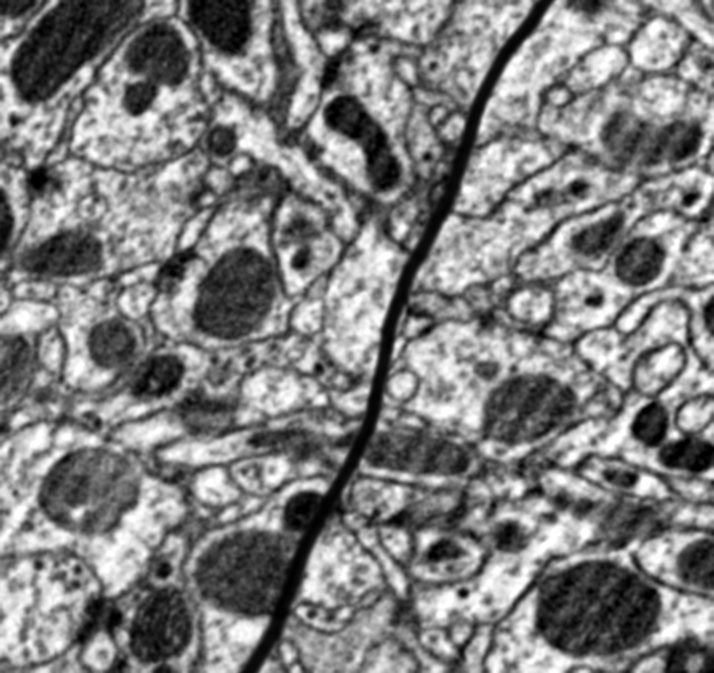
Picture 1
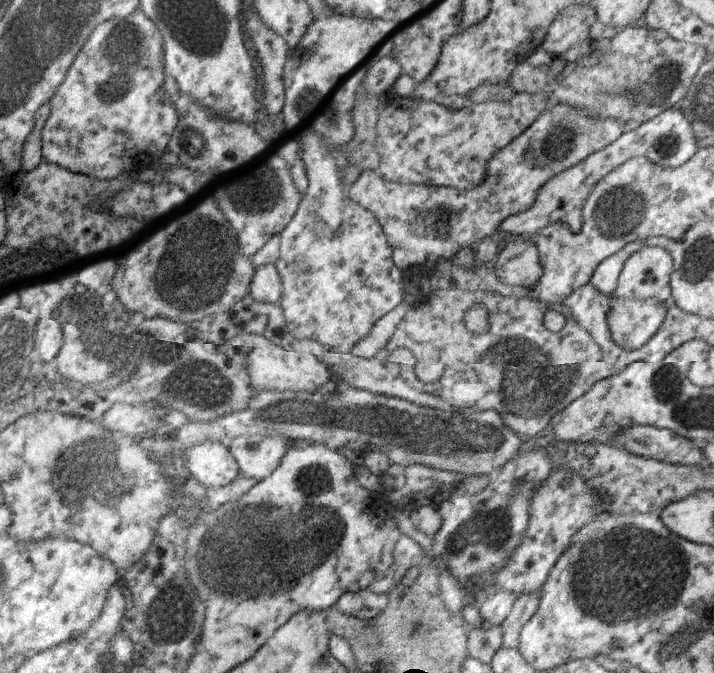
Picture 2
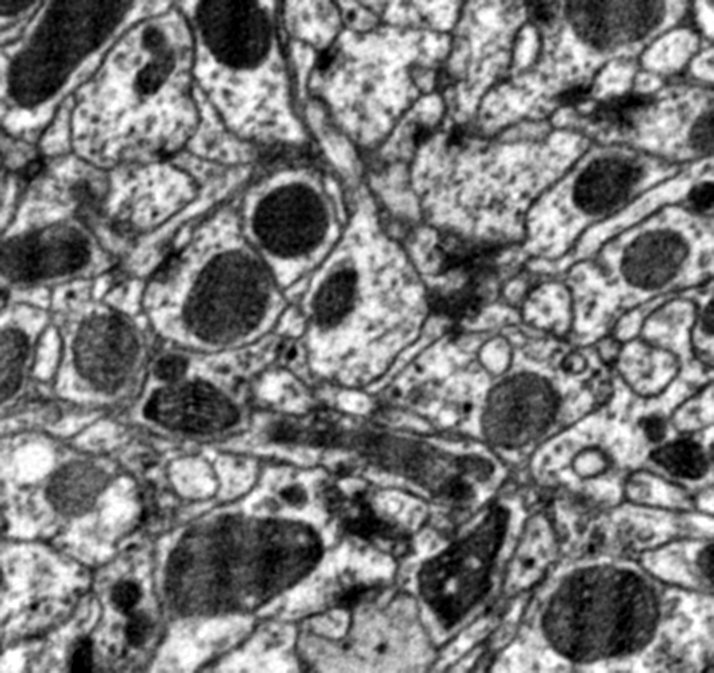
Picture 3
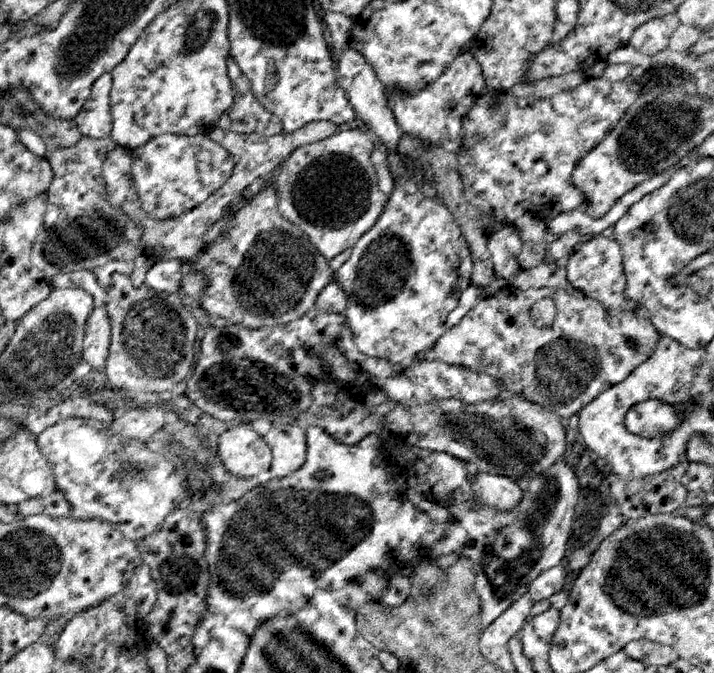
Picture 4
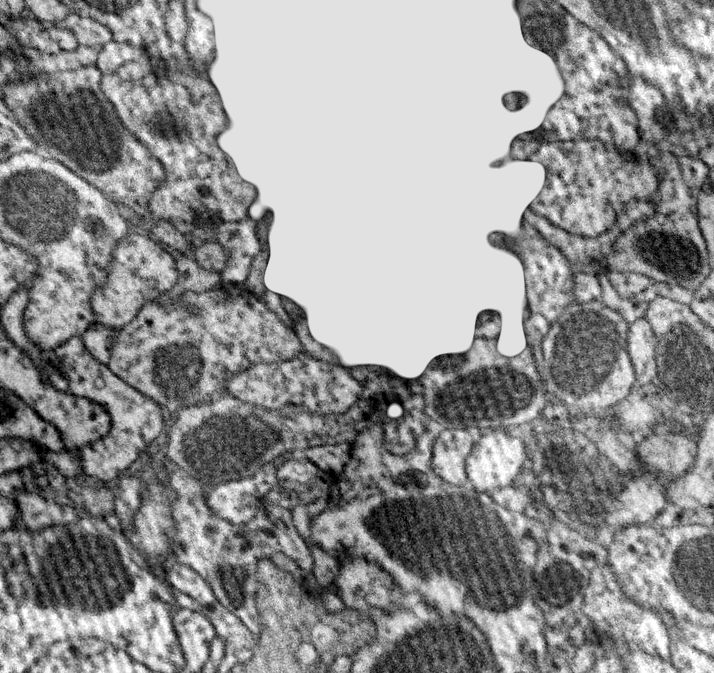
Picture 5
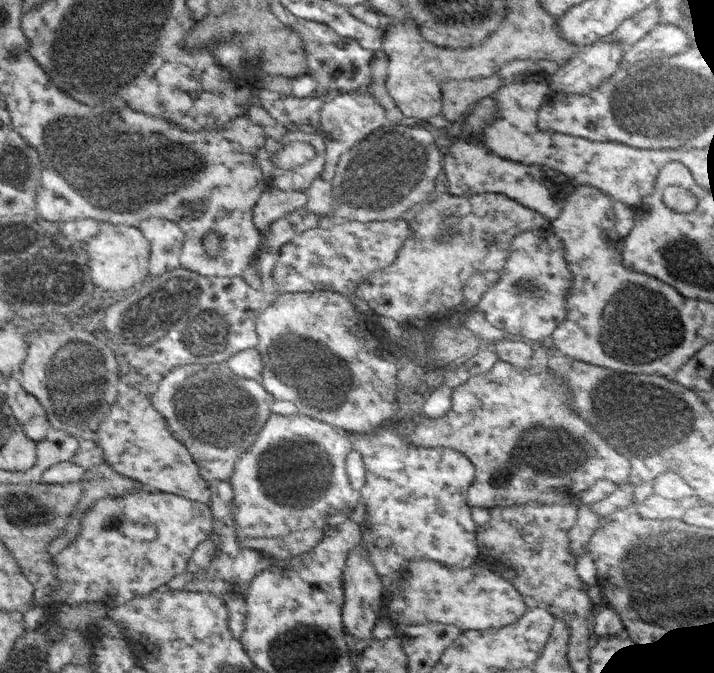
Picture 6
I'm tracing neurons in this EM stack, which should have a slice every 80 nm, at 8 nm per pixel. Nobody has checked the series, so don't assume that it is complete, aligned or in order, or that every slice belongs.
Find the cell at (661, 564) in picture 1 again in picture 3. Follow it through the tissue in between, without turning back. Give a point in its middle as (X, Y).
(702, 565)

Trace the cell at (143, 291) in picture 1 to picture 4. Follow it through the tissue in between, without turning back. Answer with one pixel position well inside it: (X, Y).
(165, 276)

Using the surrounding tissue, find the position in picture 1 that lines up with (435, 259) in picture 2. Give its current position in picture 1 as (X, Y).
(446, 291)

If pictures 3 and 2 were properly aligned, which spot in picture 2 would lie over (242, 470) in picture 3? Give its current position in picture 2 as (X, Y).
(257, 452)

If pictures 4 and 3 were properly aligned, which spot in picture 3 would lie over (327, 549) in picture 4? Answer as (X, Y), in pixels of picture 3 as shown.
(269, 577)

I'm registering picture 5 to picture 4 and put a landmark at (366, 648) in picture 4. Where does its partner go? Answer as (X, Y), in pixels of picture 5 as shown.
(367, 653)

